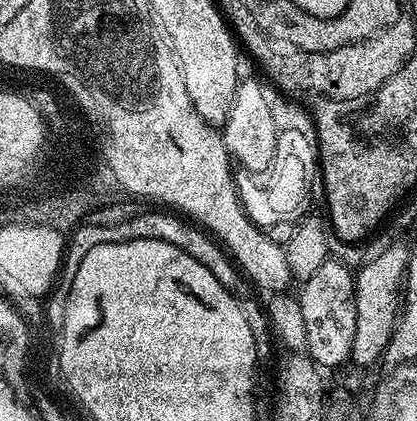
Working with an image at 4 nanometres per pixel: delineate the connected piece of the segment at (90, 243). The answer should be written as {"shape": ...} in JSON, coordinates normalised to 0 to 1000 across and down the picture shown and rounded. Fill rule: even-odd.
{"shape":[[[391,494],[362,496],[372,499],[266,534],[199,532],[168,558],[173,565],[165,565],[158,577],[151,620],[141,634],[132,675],[122,682],[118,705],[110,710],[110,717],[115,717],[108,755],[129,767],[139,784],[149,786],[151,743],[156,741],[156,722],[165,713],[165,684],[175,684],[175,656],[185,656],[185,637],[194,637],[194,618],[204,618],[204,606],[221,589],[233,589],[233,580],[271,580],[300,570],[396,570],[405,580],[420,580],[424,589],[453,599],[453,608],[463,608],[463,618],[482,618],[482,627],[492,627],[492,637],[501,637],[501,646],[511,646],[511,656],[520,656],[520,665],[530,665],[535,682],[571,713],[578,722],[578,741],[588,741],[588,760],[597,760],[597,779],[607,779],[612,846],[619,867],[624,872],[645,867],[659,850],[664,822],[655,810],[650,770],[640,762],[638,734],[626,724],[626,717],[612,710],[614,691],[597,677],[595,663],[568,639],[542,591],[494,546],[460,532],[446,515],[420,504],[403,504]]]}

